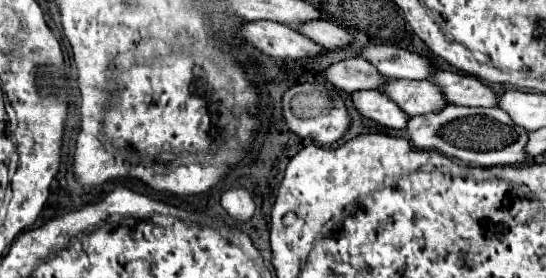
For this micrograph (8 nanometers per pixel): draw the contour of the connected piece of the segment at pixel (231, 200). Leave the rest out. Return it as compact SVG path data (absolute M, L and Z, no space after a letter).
M230 188L230 190L226 190L222 194L222 208L238 224L248 222L254 216L254 210L256 210L250 194L244 188Z

